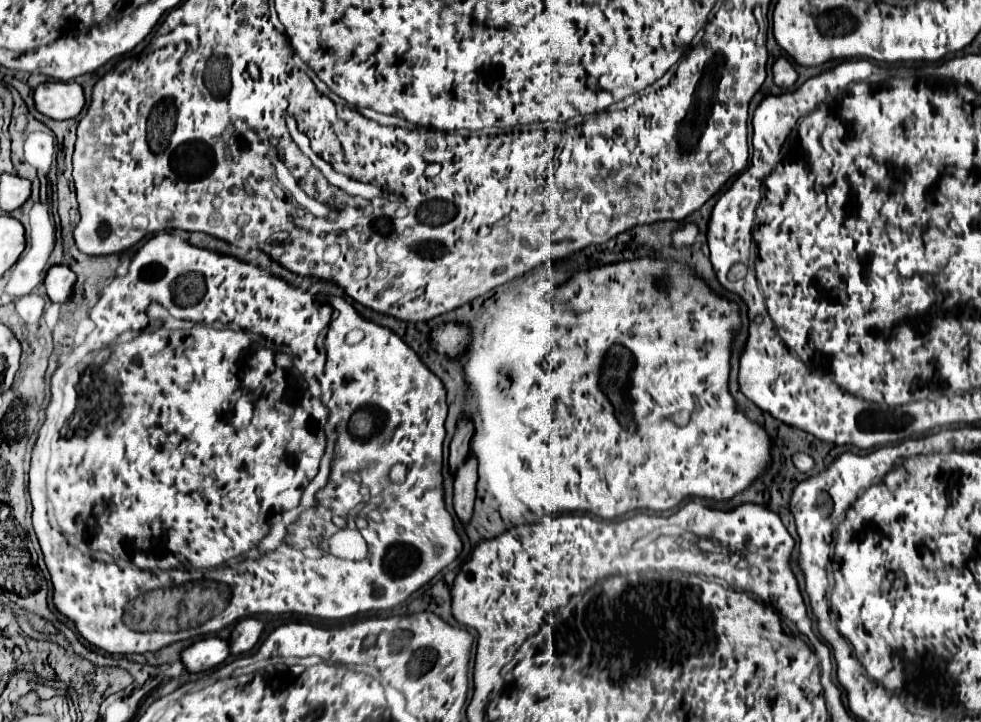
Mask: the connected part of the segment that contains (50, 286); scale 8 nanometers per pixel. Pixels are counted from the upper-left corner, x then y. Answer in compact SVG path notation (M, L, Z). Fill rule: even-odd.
M52 265L44 277L46 293L56 303L64 303L70 299L74 283L76 283L76 277L66 265Z

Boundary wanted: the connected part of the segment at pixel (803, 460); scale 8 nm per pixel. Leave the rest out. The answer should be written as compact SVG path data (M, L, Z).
M794 453L794 455L792 455L792 463L794 463L796 469L800 469L800 471L810 471L810 469L814 467L814 459L812 459L810 455L806 455L806 453Z

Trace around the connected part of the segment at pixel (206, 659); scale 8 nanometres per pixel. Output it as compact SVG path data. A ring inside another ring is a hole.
M206 637L200 639L196 643L192 643L190 647L186 647L180 653L180 659L186 667L186 671L190 673L200 673L200 671L208 671L220 663L226 661L228 657L228 643L218 639L218 637Z

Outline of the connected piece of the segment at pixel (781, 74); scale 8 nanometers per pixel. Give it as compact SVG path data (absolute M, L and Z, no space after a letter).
M784 57L774 61L772 75L774 75L774 83L778 87L792 87L796 83L796 79L798 79L798 73L794 71L792 63L788 59L784 59Z

